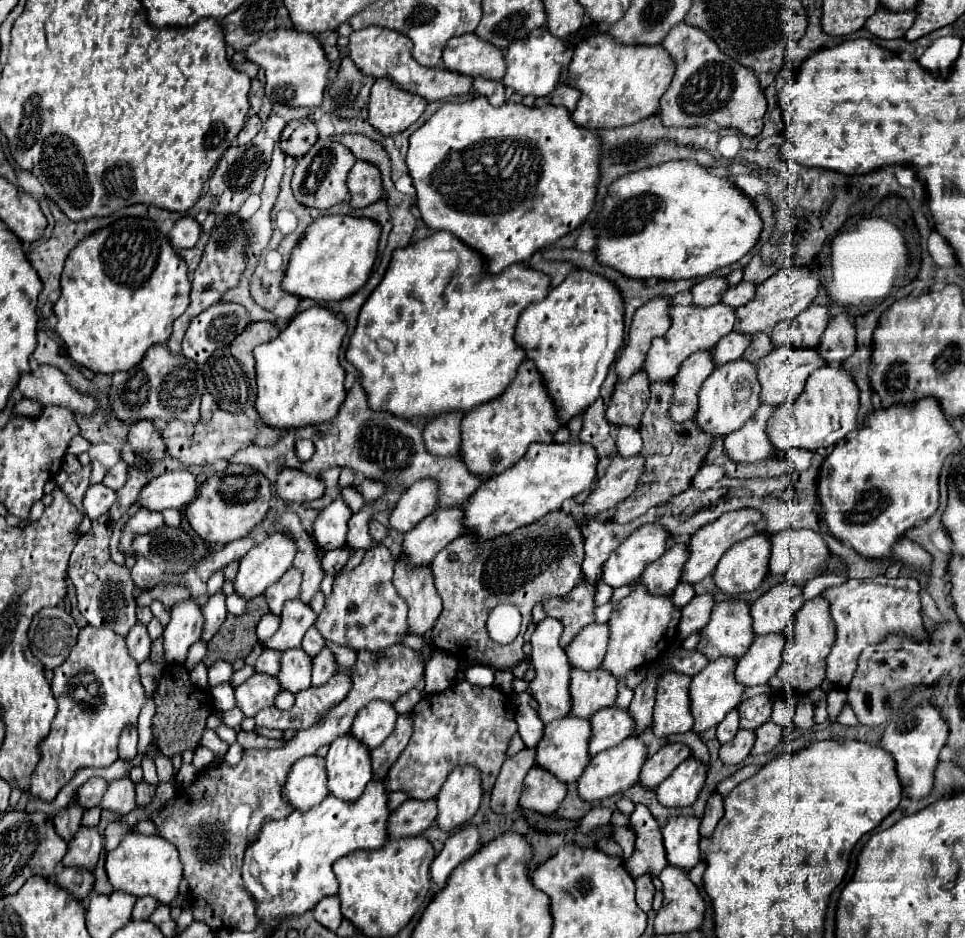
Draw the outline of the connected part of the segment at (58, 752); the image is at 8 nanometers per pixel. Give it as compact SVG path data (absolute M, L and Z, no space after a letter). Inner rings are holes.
M84 627L80 629L78 643L70 651L68 659L54 669L54 679L50 683L52 693L58 701L58 713L52 721L52 729L40 743L40 761L30 777L28 793L40 797L42 801L52 801L56 793L74 777L82 767L108 767L118 759L118 735L124 725L134 725L144 705L144 687L138 675L138 663L126 653L124 639L112 629Z

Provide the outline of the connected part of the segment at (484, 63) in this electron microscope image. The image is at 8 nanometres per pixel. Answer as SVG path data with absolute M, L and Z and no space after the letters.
M464 33L448 41L442 61L450 71L470 77L502 79L502 73L506 73L506 61L502 57L502 49L494 49L494 45L482 41L476 33Z

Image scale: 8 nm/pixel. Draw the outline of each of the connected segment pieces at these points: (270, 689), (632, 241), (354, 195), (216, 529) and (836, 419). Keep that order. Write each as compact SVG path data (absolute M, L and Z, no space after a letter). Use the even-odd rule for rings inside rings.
M256 673L246 683L236 687L236 705L246 717L254 717L260 709L272 707L280 691L282 687L274 675Z
M670 161L670 163L662 163L662 165L650 167L650 169L640 169L640 171L634 171L630 175L626 175L626 177L620 177L618 181L614 181L614 185L608 187L608 197L606 197L604 207L602 207L600 215L598 215L596 225L594 225L596 237L598 237L598 245L596 245L598 261L604 263L604 265L612 265L616 271L620 271L620 273L624 273L628 277L634 277L634 279L650 279L650 277L656 277L656 279L692 279L692 277L710 275L712 271L742 259L756 245L756 241L760 239L762 227L764 227L764 223L762 223L760 213L758 213L756 205L752 203L752 199L748 199L734 185L734 181L716 177L714 173L710 173L710 169L698 165L696 161Z
M358 161L348 173L348 189L350 189L350 205L356 209L378 201L384 195L382 173L378 165Z
M260 471L216 473L200 485L196 499L186 505L186 519L206 543L226 545L246 537L254 525L264 521L270 511L270 501L272 485Z
M820 367L816 369L804 387L804 393L794 401L794 415L798 425L798 437L772 439L778 449L820 449L840 443L848 433L858 429L858 387L850 381L850 369L846 367Z

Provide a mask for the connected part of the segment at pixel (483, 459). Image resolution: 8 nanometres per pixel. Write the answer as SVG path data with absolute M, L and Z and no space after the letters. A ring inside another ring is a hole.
M526 359L518 367L516 379L500 397L466 413L462 419L460 455L468 469L472 469L476 475L492 477L520 461L522 455L526 455L530 443L552 443L554 433L560 427L562 423L558 419L558 409L546 391L544 379L534 361Z

